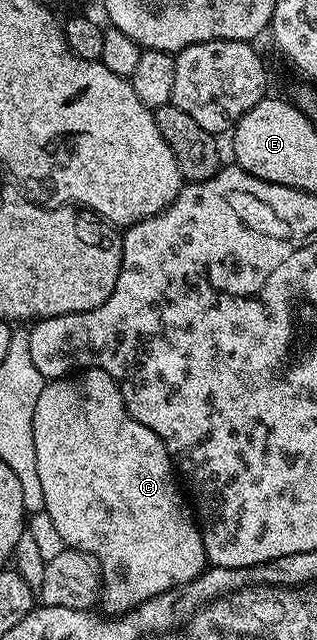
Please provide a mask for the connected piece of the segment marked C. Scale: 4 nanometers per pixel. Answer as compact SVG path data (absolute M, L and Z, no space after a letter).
M88 367L69 377L49 380L43 386L34 409L34 444L36 445L36 469L40 469L40 489L44 489L44 513L52 517L55 525L64 529L67 548L84 551L97 560L100 572L100 607L102 603L101 610L107 616L122 615L141 603L148 602L149 599L170 593L173 587L182 587L185 583L192 582L201 573L202 566L207 566L208 560L201 530L188 506L183 488L176 482L176 468L170 454L166 452L166 444L162 442L159 435L152 433L152 429L140 425L140 421L136 421L136 417L128 413L118 382L109 373L101 371L99 367Z

